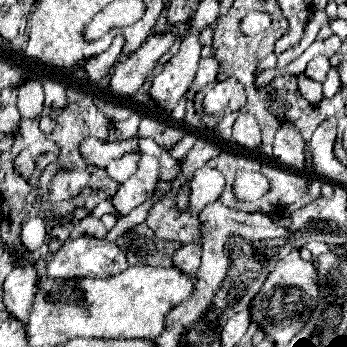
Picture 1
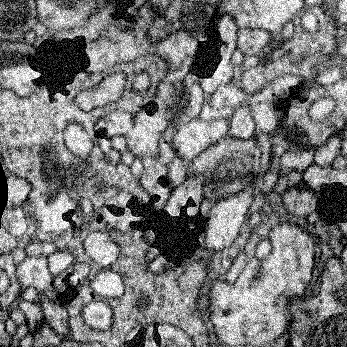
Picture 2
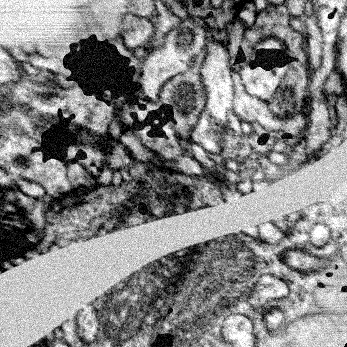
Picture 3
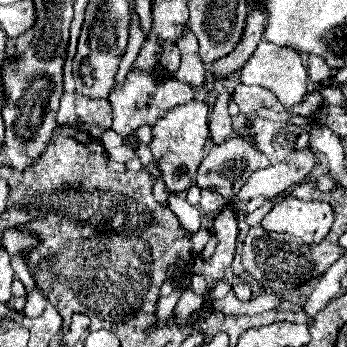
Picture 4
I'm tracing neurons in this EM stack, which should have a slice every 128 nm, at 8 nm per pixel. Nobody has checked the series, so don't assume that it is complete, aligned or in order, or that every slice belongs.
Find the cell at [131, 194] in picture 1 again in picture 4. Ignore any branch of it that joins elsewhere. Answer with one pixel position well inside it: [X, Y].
[218, 9]

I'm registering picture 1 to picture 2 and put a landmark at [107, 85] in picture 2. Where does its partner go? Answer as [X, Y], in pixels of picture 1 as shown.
[239, 189]

